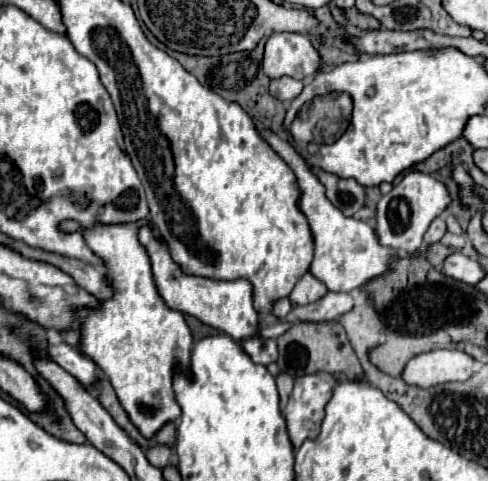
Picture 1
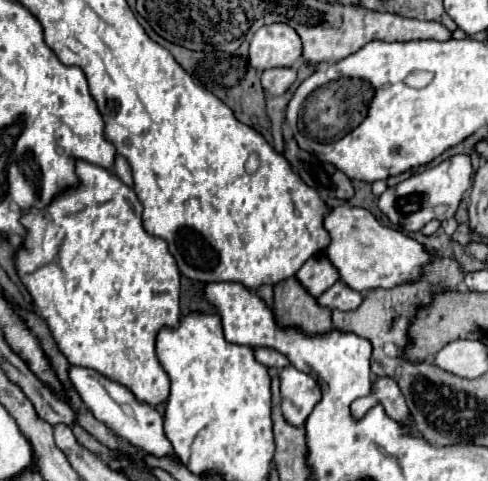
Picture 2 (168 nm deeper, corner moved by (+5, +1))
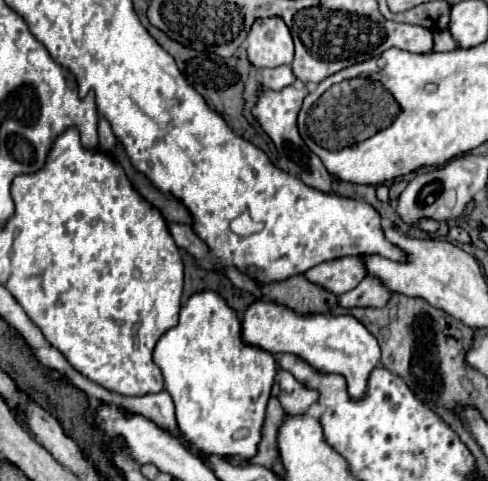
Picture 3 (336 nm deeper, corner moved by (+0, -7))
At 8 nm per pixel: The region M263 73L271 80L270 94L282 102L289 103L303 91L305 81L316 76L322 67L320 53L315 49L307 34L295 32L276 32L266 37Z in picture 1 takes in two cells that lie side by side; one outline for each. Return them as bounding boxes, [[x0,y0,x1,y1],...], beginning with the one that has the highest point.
[[262,32,321,81],[269,77,305,103]]

